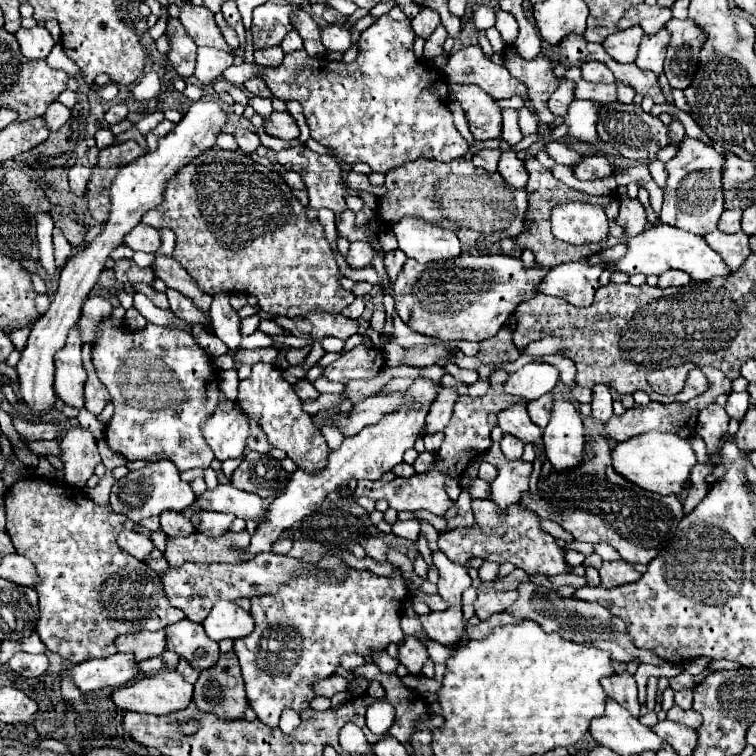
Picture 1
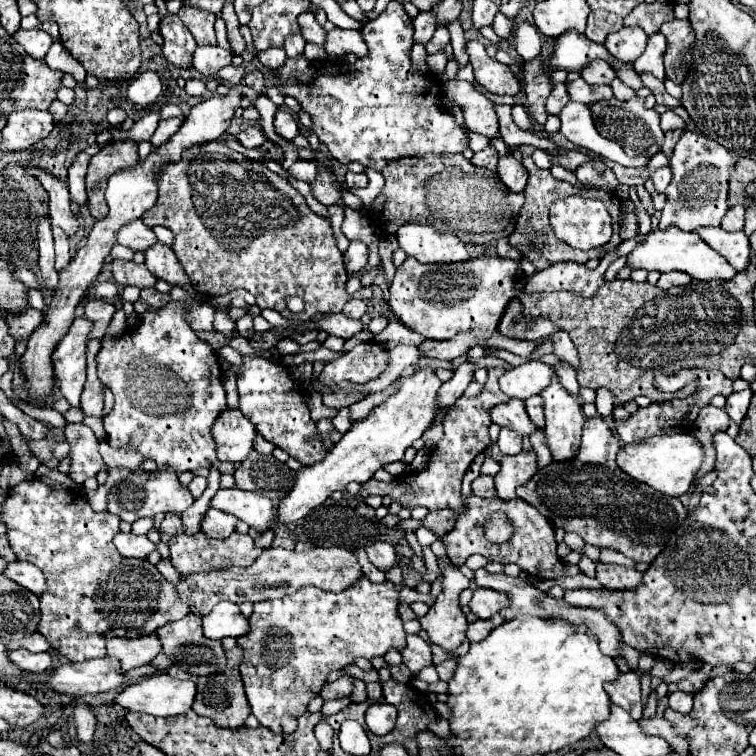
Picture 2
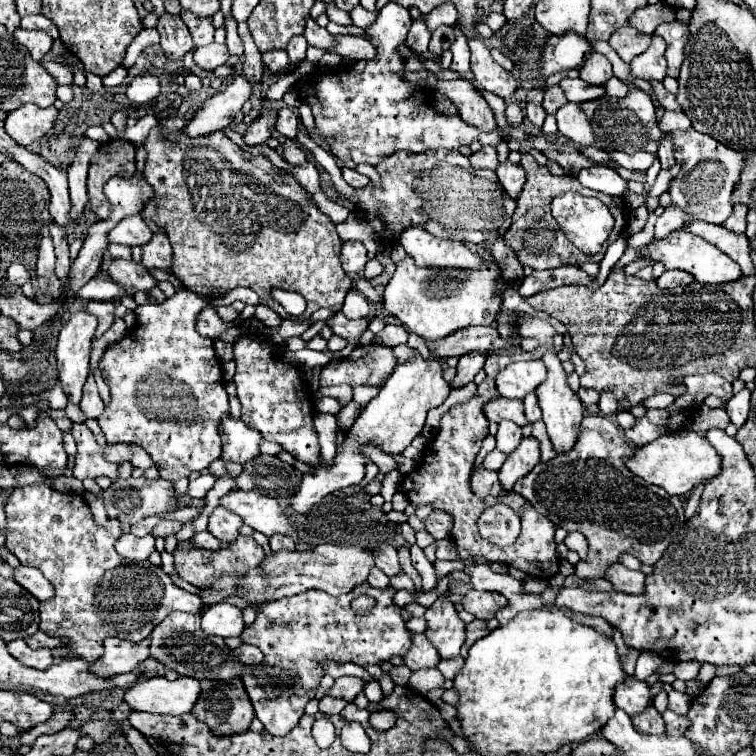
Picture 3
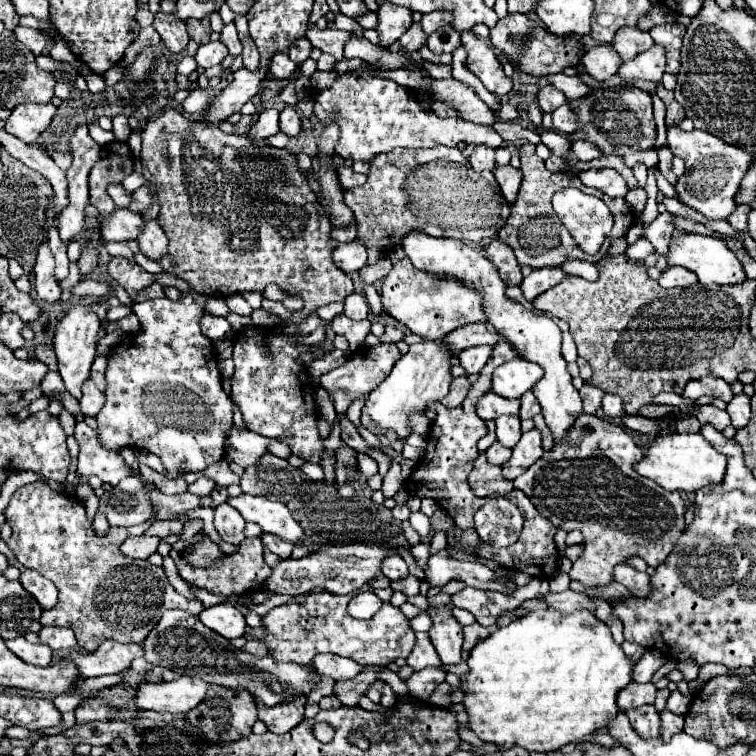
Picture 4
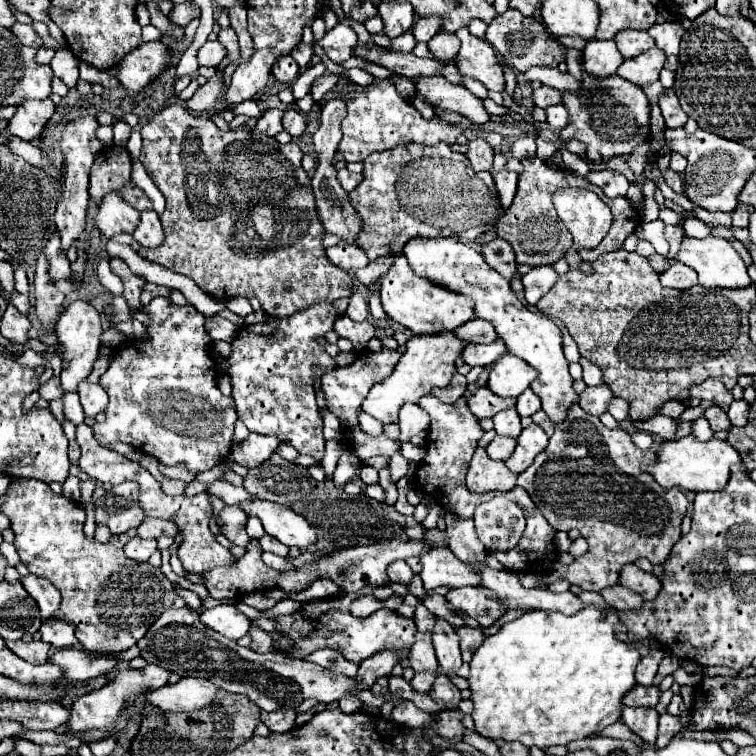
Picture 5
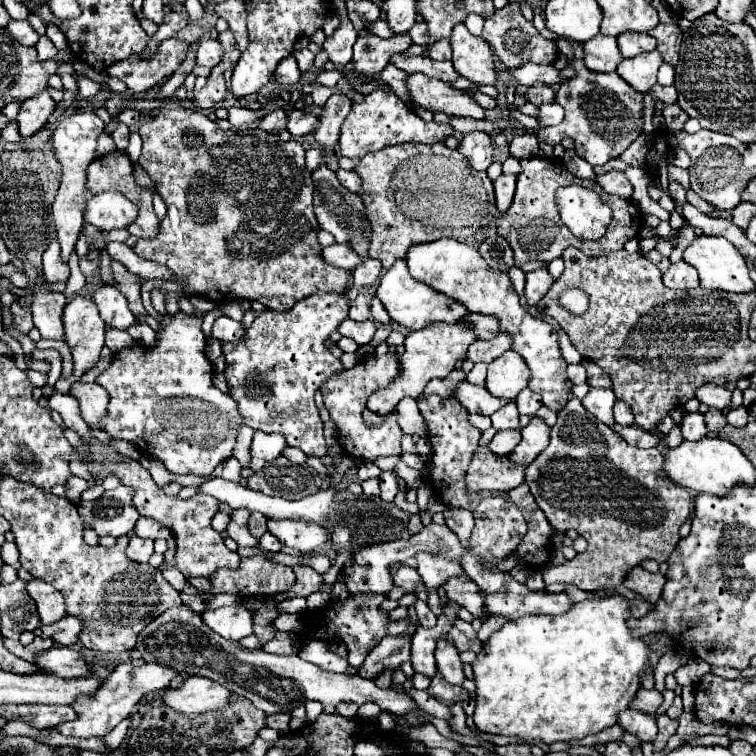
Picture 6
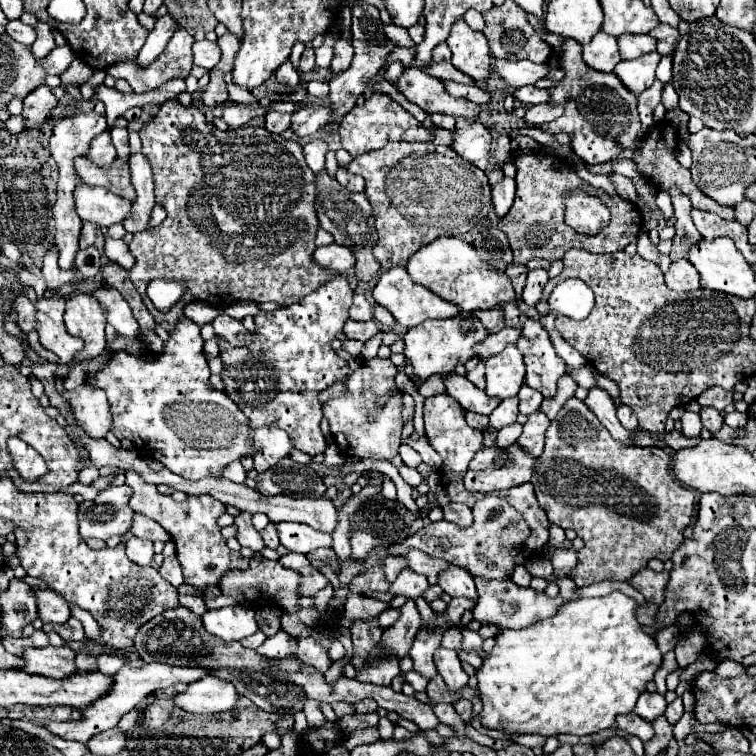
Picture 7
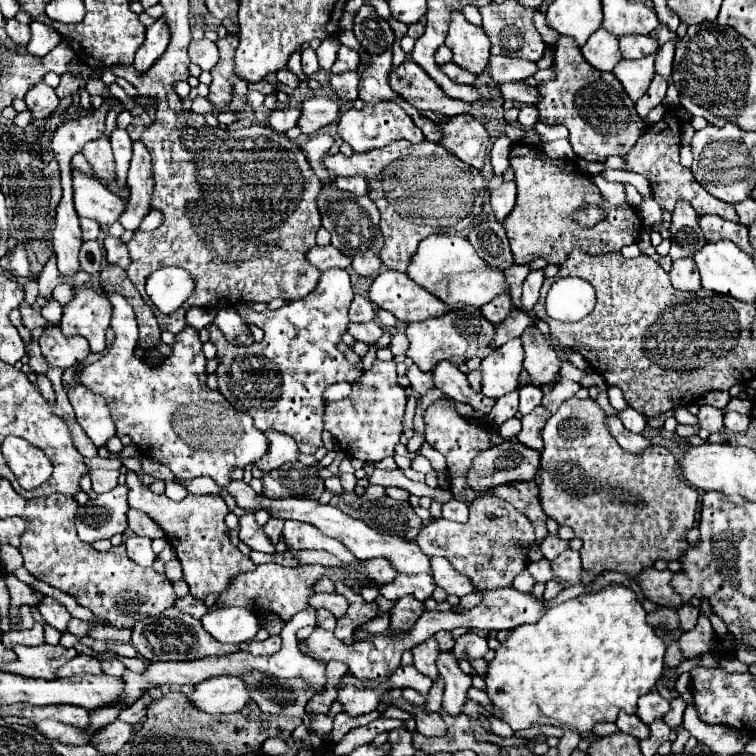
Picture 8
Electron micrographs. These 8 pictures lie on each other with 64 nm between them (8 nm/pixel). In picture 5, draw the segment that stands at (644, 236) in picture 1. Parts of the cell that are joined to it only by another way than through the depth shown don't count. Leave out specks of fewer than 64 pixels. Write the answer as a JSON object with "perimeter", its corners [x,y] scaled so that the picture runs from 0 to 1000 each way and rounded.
{"perimeter":[[[934,312],[934,315],[905,315],[902,325],[894,336],[897,347],[918,354],[923,360],[926,368],[926,378],[931,381],[987,381],[995,376],[989,360],[987,360],[987,349],[979,341],[979,336],[968,328],[968,323],[958,315],[947,315],[947,312]]]}

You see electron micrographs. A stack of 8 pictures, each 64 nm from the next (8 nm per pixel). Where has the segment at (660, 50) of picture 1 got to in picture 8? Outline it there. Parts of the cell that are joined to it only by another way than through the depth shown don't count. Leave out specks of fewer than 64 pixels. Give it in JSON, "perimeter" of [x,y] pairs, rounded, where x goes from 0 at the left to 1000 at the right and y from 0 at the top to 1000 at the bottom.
{"perimeter":[[[865,71],[852,74],[847,79],[820,79],[812,90],[812,98],[825,114],[833,132],[844,135],[854,124],[865,101]]]}

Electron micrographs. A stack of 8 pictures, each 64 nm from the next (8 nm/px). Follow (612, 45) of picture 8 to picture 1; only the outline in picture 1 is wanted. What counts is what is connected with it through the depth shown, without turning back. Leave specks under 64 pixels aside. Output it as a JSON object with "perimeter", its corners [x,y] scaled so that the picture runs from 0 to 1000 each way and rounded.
{"perimeter":[[[778,82],[770,87],[770,103],[778,108],[812,108],[815,103],[799,82]]]}

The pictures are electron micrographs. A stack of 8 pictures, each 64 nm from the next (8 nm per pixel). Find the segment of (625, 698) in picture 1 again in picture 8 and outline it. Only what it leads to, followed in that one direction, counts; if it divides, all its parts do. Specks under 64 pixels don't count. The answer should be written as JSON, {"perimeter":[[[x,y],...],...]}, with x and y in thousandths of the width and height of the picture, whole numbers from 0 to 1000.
{"perimeter":[[[868,913],[865,915],[857,915],[852,921],[847,921],[844,926],[844,950],[852,955],[852,958],[862,958],[862,952],[868,950],[876,950],[881,942],[886,939],[886,929],[878,926]]]}

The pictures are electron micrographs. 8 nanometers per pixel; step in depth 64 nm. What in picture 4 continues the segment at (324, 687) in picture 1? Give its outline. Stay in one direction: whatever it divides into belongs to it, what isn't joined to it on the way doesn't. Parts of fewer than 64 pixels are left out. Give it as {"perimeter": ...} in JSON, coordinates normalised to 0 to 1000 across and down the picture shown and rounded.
{"perimeter":[[[481,881],[479,889],[466,899],[450,899],[442,910],[442,918],[452,929],[452,934],[458,937],[474,934],[476,921],[484,918],[484,913],[497,902],[503,884],[511,884],[511,881]]]}

